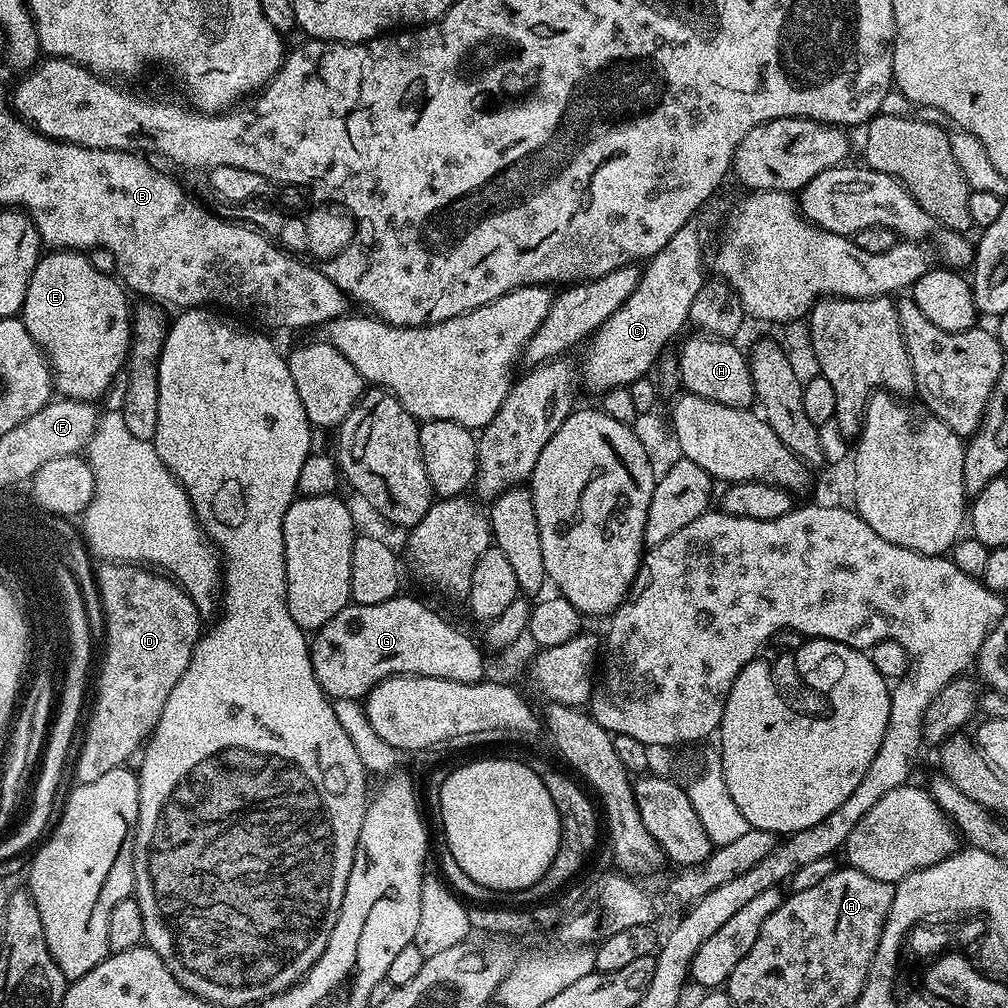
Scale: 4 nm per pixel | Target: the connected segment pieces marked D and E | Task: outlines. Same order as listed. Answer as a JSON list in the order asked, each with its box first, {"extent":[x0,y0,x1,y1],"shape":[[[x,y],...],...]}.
[{"extent":[76,562,201,784],"shape":[[[104,562],[99,565],[100,573],[96,584],[100,587],[100,604],[104,607],[103,629],[111,629],[111,648],[108,665],[103,670],[103,680],[96,689],[96,705],[88,720],[88,733],[84,736],[84,749],[76,760],[76,784],[94,782],[110,770],[123,768],[132,760],[134,750],[138,750],[156,731],[162,710],[170,698],[170,690],[178,686],[182,674],[192,661],[196,643],[201,638],[201,609],[186,594],[171,576],[161,574],[148,566],[127,562]]]},{"extent":[22,250,132,401],"shape":[[[52,250],[41,255],[34,266],[30,286],[26,286],[22,319],[30,338],[34,338],[47,356],[55,391],[61,397],[99,401],[125,371],[132,347],[132,321],[127,295],[129,293],[123,283],[115,275],[107,276],[102,274],[102,270],[94,270],[83,251]]]}]

